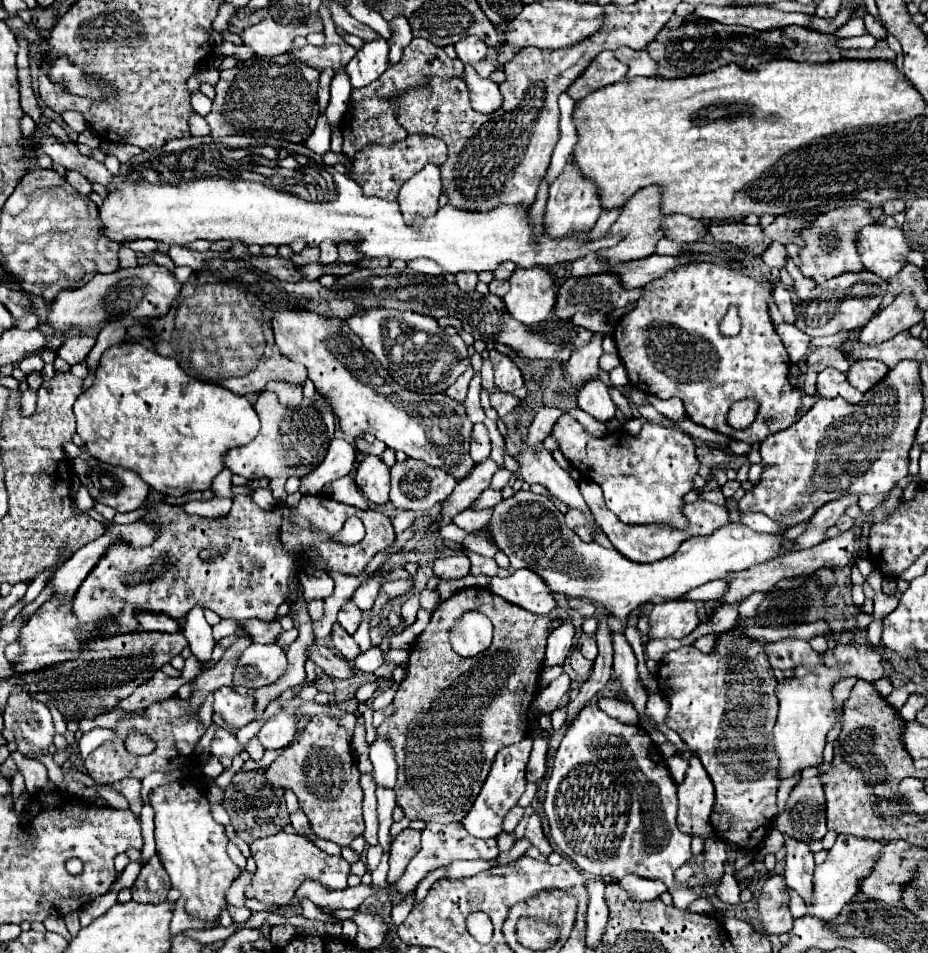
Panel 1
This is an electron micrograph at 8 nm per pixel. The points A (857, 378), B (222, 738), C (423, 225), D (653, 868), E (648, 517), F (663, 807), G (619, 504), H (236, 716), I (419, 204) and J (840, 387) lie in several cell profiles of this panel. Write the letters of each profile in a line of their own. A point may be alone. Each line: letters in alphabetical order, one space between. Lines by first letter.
A
B
C
D F
E G
H
I
J

